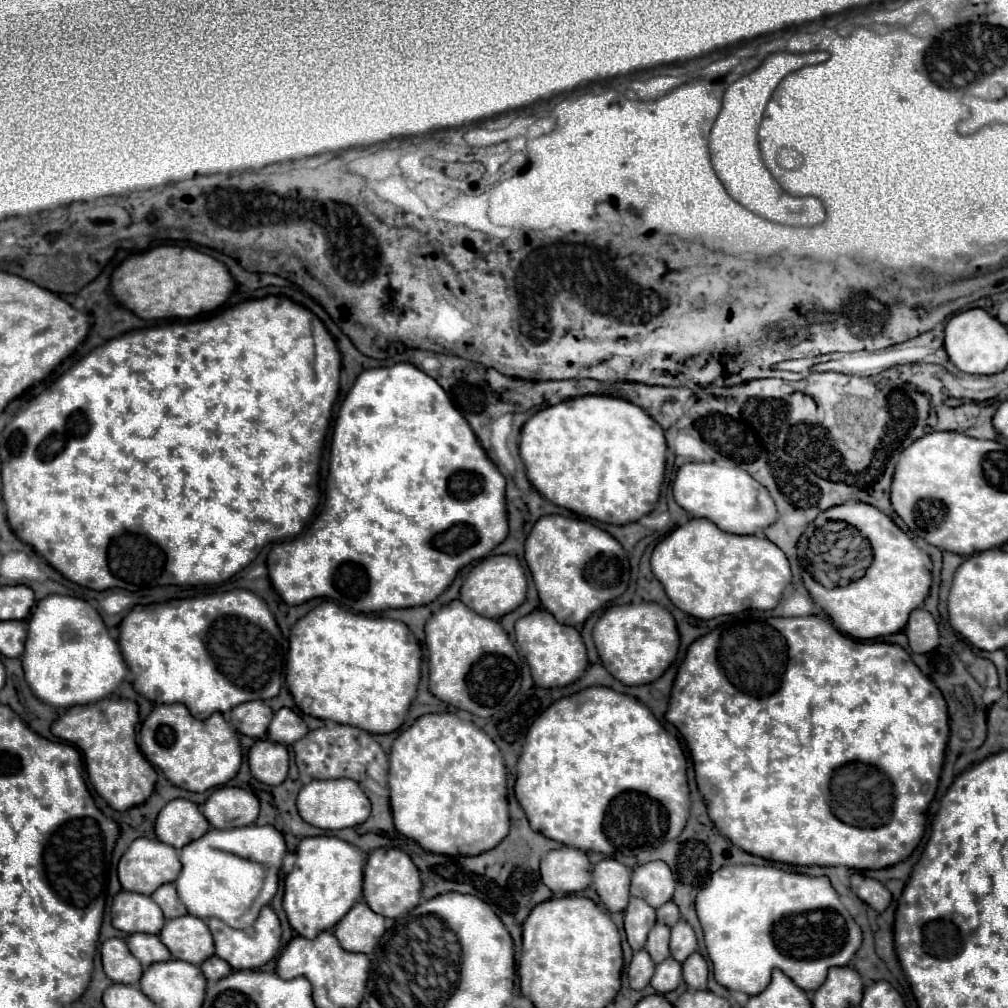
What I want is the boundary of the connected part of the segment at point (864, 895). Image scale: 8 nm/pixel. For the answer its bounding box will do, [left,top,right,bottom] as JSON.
[850,874,892,912]

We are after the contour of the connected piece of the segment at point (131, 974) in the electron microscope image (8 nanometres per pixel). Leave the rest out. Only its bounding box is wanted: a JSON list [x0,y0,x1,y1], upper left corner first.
[100,938,142,984]

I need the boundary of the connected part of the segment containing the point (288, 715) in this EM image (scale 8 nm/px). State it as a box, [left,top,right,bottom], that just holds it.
[268,708,308,744]

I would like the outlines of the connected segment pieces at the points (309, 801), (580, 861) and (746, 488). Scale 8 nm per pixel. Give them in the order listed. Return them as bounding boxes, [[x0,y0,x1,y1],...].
[[298,778,370,830],[540,846,590,892],[674,462,778,534]]

